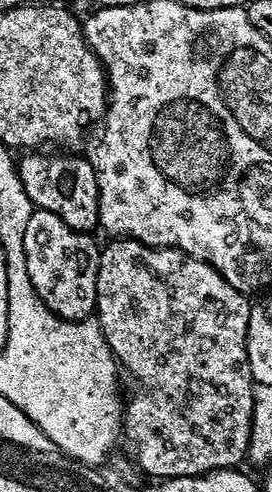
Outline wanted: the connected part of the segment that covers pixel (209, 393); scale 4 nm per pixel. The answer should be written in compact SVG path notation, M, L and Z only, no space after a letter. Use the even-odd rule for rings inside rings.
M119 237L117 240L110 240L107 246L101 247L98 255L98 279L96 280L96 292L98 293L98 305L96 307L97 328L101 330L108 348L114 347L121 352L126 359L127 365L135 368L136 374L142 374L144 378L164 378L164 384L186 384L186 400L198 400L198 450L184 458L184 466L174 466L176 472L192 472L204 470L209 473L211 470L228 470L227 462L234 462L239 455L247 457L250 443L250 424L254 419L254 388L255 383L250 376L250 368L246 364L246 328L248 316L252 305L251 299L242 294L224 276L217 274L207 262L201 262L195 258L189 258L181 250L173 248L159 248L146 246L135 238ZM110 304L146 304L146 306L110 306Z

